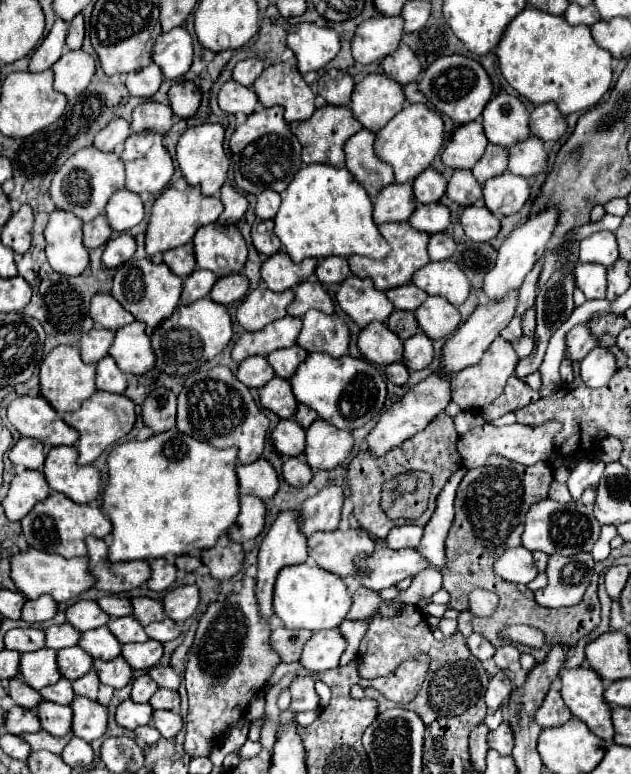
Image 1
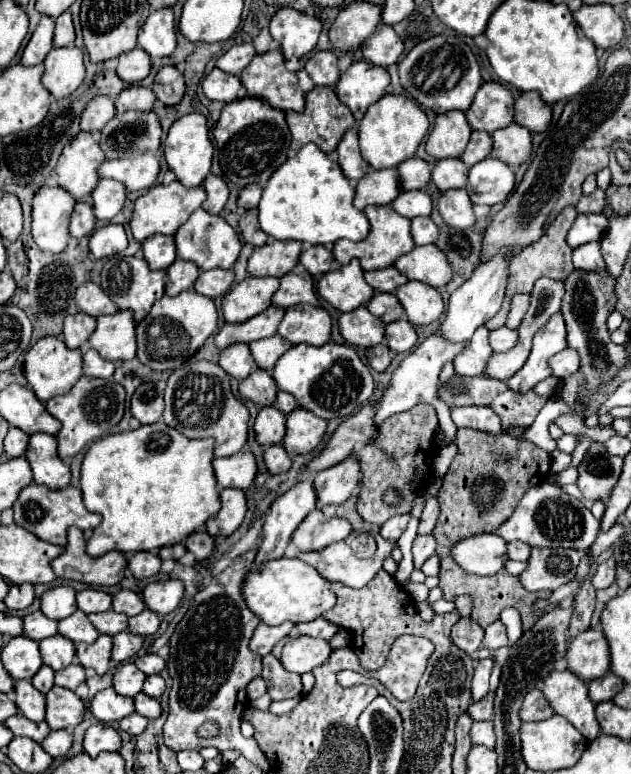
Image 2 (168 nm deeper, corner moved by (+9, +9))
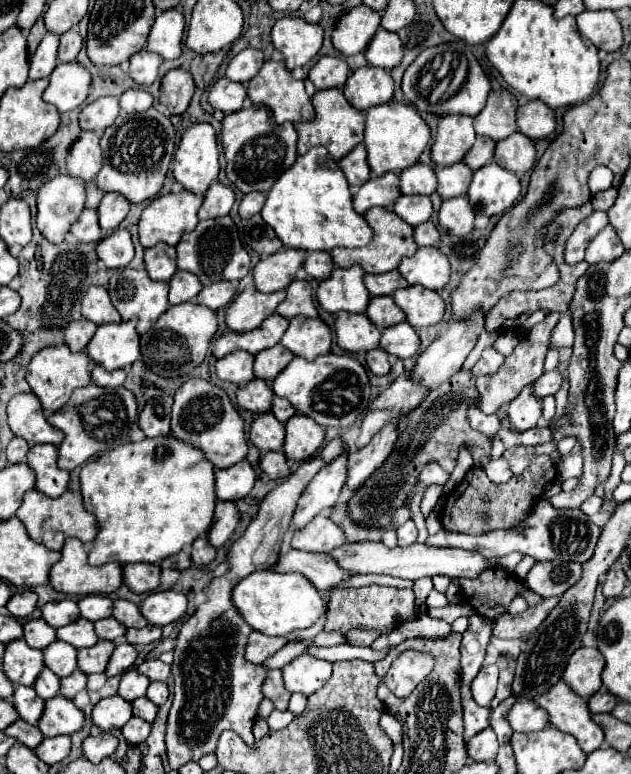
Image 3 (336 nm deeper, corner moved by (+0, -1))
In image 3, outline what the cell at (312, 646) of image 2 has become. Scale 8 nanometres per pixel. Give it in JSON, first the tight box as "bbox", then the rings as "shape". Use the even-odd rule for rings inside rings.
{"bbox":[284,653,332,695],"shape":[[[306,653],[292,659],[284,669],[284,687],[290,693],[312,695],[318,691],[332,675],[332,663],[320,661],[316,657],[308,657]]]}

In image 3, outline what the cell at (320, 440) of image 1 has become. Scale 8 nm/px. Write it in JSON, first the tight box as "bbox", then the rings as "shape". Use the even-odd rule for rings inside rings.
{"bbox":[284,413,324,461],"shape":[[[296,413],[292,419],[284,423],[286,439],[284,439],[284,455],[294,461],[310,459],[324,443],[324,427],[316,425],[316,421]]]}

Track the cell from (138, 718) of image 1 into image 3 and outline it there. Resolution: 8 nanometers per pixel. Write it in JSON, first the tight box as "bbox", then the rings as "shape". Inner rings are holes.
{"bbox":[92,695,132,731],"shape":[[[120,695],[106,697],[98,701],[92,709],[92,723],[102,731],[122,729],[122,725],[132,717],[132,705]]]}

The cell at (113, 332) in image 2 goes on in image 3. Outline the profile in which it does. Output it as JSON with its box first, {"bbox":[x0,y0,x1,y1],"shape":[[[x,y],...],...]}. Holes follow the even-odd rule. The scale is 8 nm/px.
{"bbox":[86,321,140,371],"shape":[[[120,321],[120,323],[100,325],[98,331],[94,333],[92,341],[86,345],[86,353],[94,363],[102,365],[108,371],[124,369],[126,365],[132,365],[140,357],[140,337],[136,333],[136,321]]]}

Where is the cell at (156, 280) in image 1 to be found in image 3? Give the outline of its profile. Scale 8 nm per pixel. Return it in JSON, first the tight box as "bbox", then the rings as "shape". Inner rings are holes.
{"bbox":[108,269,168,333],"shape":[[[116,269],[110,277],[110,287],[108,287],[108,293],[110,293],[110,299],[116,307],[116,311],[120,313],[122,321],[128,321],[132,317],[138,319],[138,333],[146,333],[148,329],[152,329],[152,325],[158,321],[158,317],[168,309],[168,283],[158,283],[158,281],[152,281],[148,277],[148,273],[142,269],[142,271],[136,271],[136,269]]]}

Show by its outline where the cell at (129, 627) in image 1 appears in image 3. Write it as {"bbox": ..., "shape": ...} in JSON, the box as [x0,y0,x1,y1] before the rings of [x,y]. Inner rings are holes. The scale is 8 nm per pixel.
{"bbox":[94,617,126,641],"shape":[[[114,617],[94,621],[94,629],[100,639],[110,639],[110,641],[124,637],[124,633],[126,633],[126,625],[120,625]]]}

